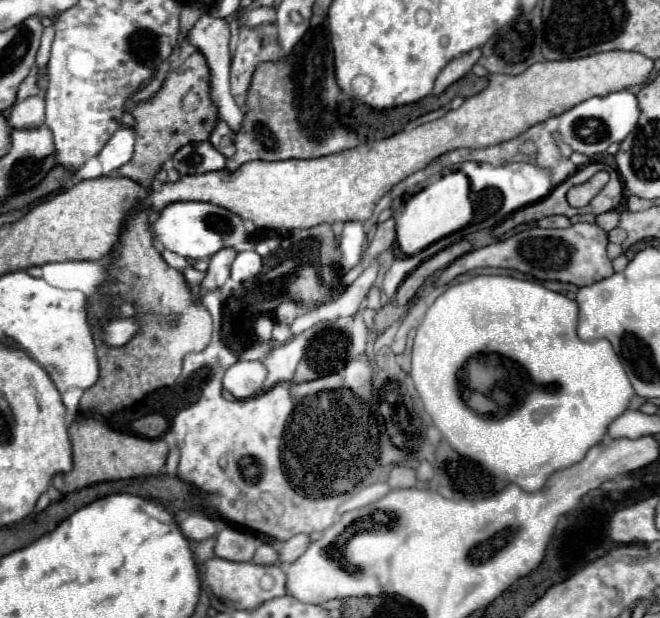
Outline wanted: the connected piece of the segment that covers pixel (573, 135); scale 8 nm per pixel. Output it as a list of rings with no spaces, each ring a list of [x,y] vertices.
[[[635,86],[624,89],[624,91],[608,93],[604,97],[590,97],[586,101],[578,103],[576,107],[568,109],[566,113],[562,113],[558,117],[560,119],[560,123],[558,123],[560,139],[566,145],[570,145],[576,153],[582,153],[586,157],[594,157],[594,155],[606,153],[606,149],[612,143],[620,143],[636,127],[638,115],[640,115],[638,99],[636,97],[643,86]]]

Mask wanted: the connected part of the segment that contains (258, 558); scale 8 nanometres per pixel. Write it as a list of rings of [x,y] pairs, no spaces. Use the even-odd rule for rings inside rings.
[[[264,543],[256,549],[256,555],[254,555],[252,561],[258,563],[258,565],[274,565],[278,561],[278,551],[272,545]]]

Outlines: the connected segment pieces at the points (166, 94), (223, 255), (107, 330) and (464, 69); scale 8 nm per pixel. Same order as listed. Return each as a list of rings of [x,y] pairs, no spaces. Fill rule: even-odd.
[[[194,51],[178,69],[170,71],[164,85],[152,99],[142,101],[132,109],[132,115],[136,121],[136,151],[130,163],[118,169],[118,173],[150,189],[154,175],[182,145],[206,141],[214,129],[218,111],[216,105],[210,101],[210,71],[204,55],[200,51]]]
[[[224,247],[222,251],[218,251],[210,257],[210,267],[208,267],[208,273],[206,273],[204,281],[200,283],[198,299],[202,299],[204,291],[222,287],[226,283],[226,279],[230,277],[230,265],[234,261],[234,255],[236,255],[234,247]]]
[[[114,319],[104,327],[104,335],[102,339],[112,345],[112,347],[122,347],[126,345],[138,331],[138,323],[136,319]]]
[[[474,49],[474,51],[466,53],[466,55],[450,61],[450,63],[438,73],[438,79],[436,79],[436,83],[434,83],[434,91],[432,91],[432,93],[434,93],[434,95],[440,95],[448,85],[452,85],[452,83],[456,83],[460,77],[464,77],[464,75],[472,69],[472,65],[478,61],[478,57],[480,57],[480,49]]]

